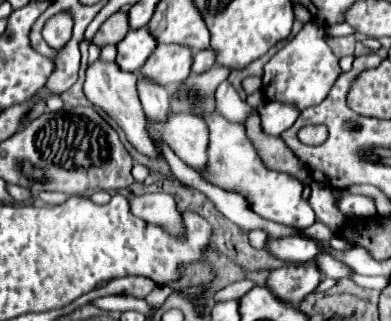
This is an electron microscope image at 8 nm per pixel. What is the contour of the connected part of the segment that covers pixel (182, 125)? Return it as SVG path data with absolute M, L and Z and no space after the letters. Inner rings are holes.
M170 112L168 124L156 124L148 120L148 132L152 140L162 138L170 144L170 148L194 170L206 174L208 172L208 124L192 114L174 114Z

